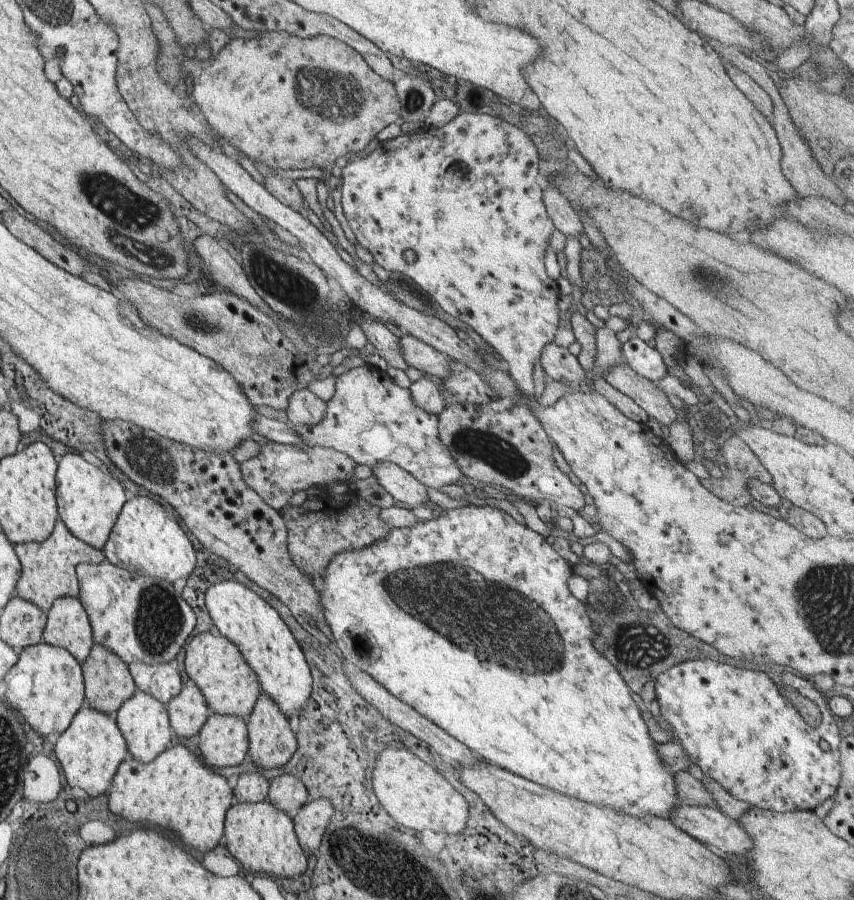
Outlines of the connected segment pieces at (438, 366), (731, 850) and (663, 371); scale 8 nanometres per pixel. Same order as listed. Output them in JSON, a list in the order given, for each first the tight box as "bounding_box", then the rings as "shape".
[{"bounding_box":[400,333,452,380],"shape":[[[404,333],[400,337],[400,350],[408,367],[412,366],[424,374],[431,374],[442,380],[452,376],[452,360],[414,336]]]},{"bounding_box":[667,802,753,855],"shape":[[[679,802],[667,818],[693,839],[706,846],[714,846],[724,854],[743,855],[753,847],[751,837],[739,822],[716,807],[690,806]]]},{"bounding_box":[625,338,668,381],"shape":[[[632,338],[625,345],[626,361],[635,374],[650,381],[662,380],[668,374],[662,355],[656,348],[648,346],[640,338]]]}]

